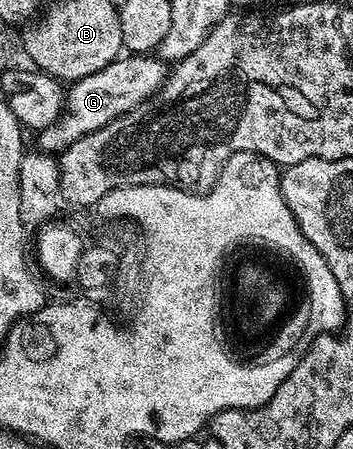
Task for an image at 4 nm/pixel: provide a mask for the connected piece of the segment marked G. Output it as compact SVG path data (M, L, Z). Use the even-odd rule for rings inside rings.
M125 55L103 67L103 71L97 71L93 75L72 82L65 95L66 113L53 125L40 130L38 146L50 155L59 155L83 135L106 126L116 117L122 117L124 113L131 112L157 92L159 81L153 78L153 73L159 72L161 68L162 62L152 56Z

